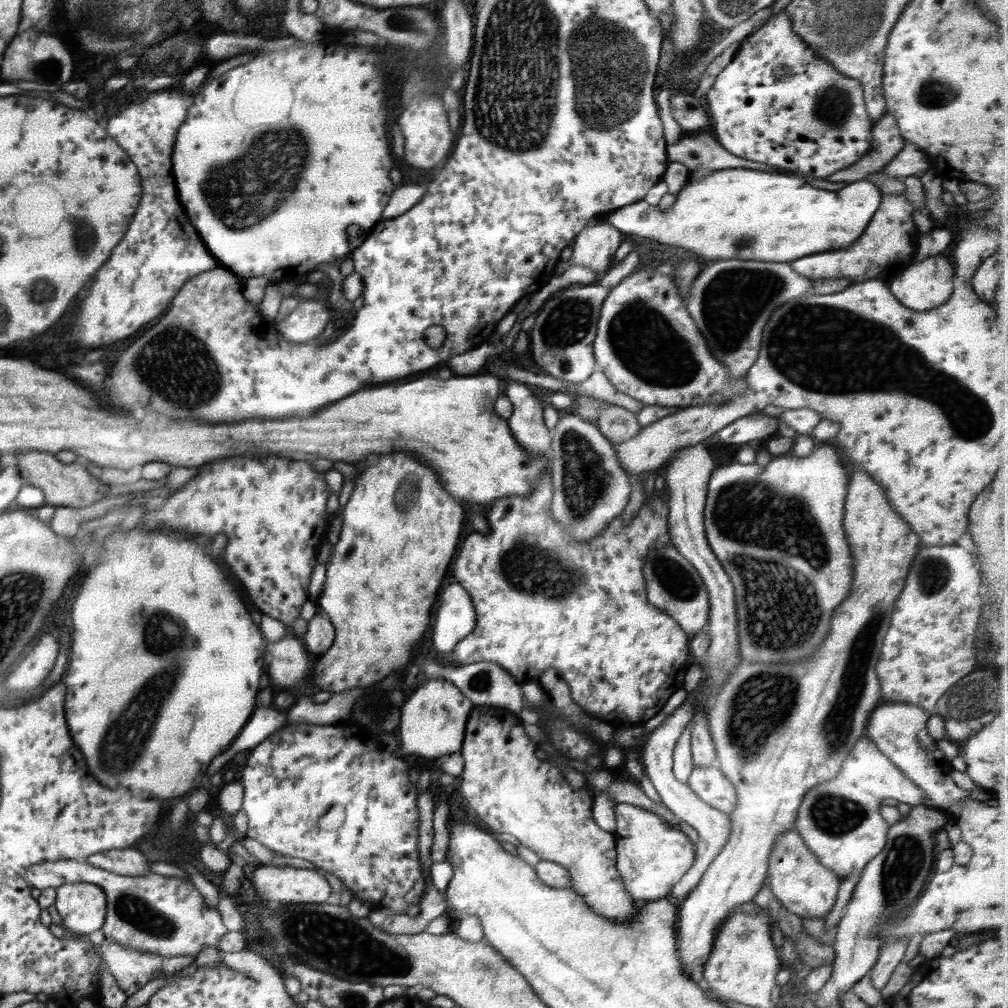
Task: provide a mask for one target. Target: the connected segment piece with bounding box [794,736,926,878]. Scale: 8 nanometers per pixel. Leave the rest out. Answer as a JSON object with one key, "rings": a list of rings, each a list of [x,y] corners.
{"rings":[[[862,736],[858,739],[854,748],[851,748],[850,754],[842,763],[842,769],[840,769],[838,776],[830,781],[818,784],[806,793],[802,803],[800,803],[800,809],[798,809],[794,830],[800,834],[814,856],[835,875],[840,878],[852,873],[859,875],[870,860],[880,854],[884,845],[886,845],[887,833],[890,827],[880,815],[880,807],[882,806],[881,802],[888,798],[894,799],[898,803],[909,804],[912,807],[926,803],[924,792],[918,790],[912,784],[912,780],[906,778],[868,737]]]}

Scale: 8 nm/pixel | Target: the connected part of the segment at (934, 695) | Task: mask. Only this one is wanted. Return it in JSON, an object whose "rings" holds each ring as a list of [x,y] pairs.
{"rings":[[[957,544],[930,547],[922,545],[910,568],[904,588],[895,601],[890,628],[884,637],[882,652],[875,668],[885,700],[896,704],[919,706],[925,711],[932,712],[938,699],[951,686],[978,667],[974,636],[978,630],[983,607],[980,595],[983,578],[977,571],[974,557]]]}

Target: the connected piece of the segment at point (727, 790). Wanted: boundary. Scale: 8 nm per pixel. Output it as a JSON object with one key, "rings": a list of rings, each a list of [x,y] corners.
{"rings":[[[717,765],[713,767],[692,768],[687,786],[708,806],[730,814],[738,805],[734,786],[720,772]]]}

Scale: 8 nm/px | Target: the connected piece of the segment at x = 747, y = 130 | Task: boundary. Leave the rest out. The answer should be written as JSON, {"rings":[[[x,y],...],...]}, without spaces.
{"rings":[[[783,10],[778,14],[772,15],[766,21],[766,24],[758,27],[752,34],[749,34],[740,42],[737,53],[730,63],[718,74],[714,84],[712,84],[712,87],[704,97],[704,101],[712,120],[713,134],[717,141],[734,156],[758,163],[770,164],[770,166],[786,168],[786,170],[792,170],[792,172],[802,174],[802,176],[827,178],[827,176],[858,162],[870,152],[873,124],[867,115],[863,96],[864,91],[862,90],[862,85],[858,84],[858,80],[844,76],[830,61],[821,59],[813,48],[807,47],[807,44],[803,42],[803,38],[794,32],[794,29],[791,27],[791,20]]]}

